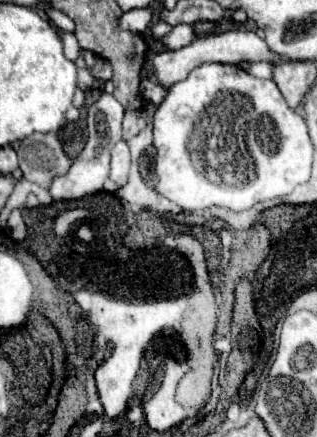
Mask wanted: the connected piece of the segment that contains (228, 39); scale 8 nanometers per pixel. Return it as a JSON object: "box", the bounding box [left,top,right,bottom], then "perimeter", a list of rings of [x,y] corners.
{"box":[147,30,281,90],"perimeter":[[[229,30],[229,32],[213,34],[213,36],[207,36],[207,38],[197,38],[187,48],[179,48],[179,50],[171,50],[171,52],[149,52],[147,60],[153,66],[153,74],[159,80],[159,86],[163,86],[165,90],[169,90],[179,80],[185,80],[193,68],[197,68],[201,64],[207,64],[207,62],[239,64],[241,60],[249,60],[249,62],[271,60],[273,64],[279,64],[281,56],[269,52],[265,40],[259,38],[257,34],[245,32],[245,30]]]}

